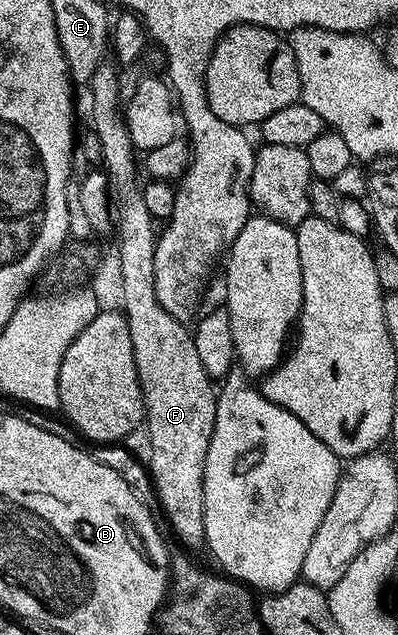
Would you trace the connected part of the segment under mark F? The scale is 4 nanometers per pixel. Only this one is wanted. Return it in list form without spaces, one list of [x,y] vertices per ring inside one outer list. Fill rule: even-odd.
[[[101,67],[92,76],[90,88],[92,88],[92,125],[96,128],[96,137],[100,140],[100,153],[104,156],[102,169],[108,176],[111,200],[117,210],[120,208],[120,242],[114,247],[114,253],[120,256],[122,261],[122,312],[130,327],[130,341],[134,343],[134,363],[144,396],[148,449],[152,452],[146,457],[146,464],[152,474],[152,486],[156,489],[159,508],[161,510],[164,508],[169,527],[176,532],[177,539],[185,545],[181,546],[188,551],[203,550],[205,548],[204,472],[206,455],[214,431],[218,393],[214,388],[213,378],[209,377],[206,367],[202,367],[202,359],[198,359],[198,347],[194,347],[192,329],[185,322],[174,319],[174,315],[170,315],[162,307],[162,303],[158,303],[158,295],[154,292],[154,251],[158,225],[146,208],[142,180],[140,181],[141,174],[138,172],[138,150],[120,105],[120,81],[107,67]]]

